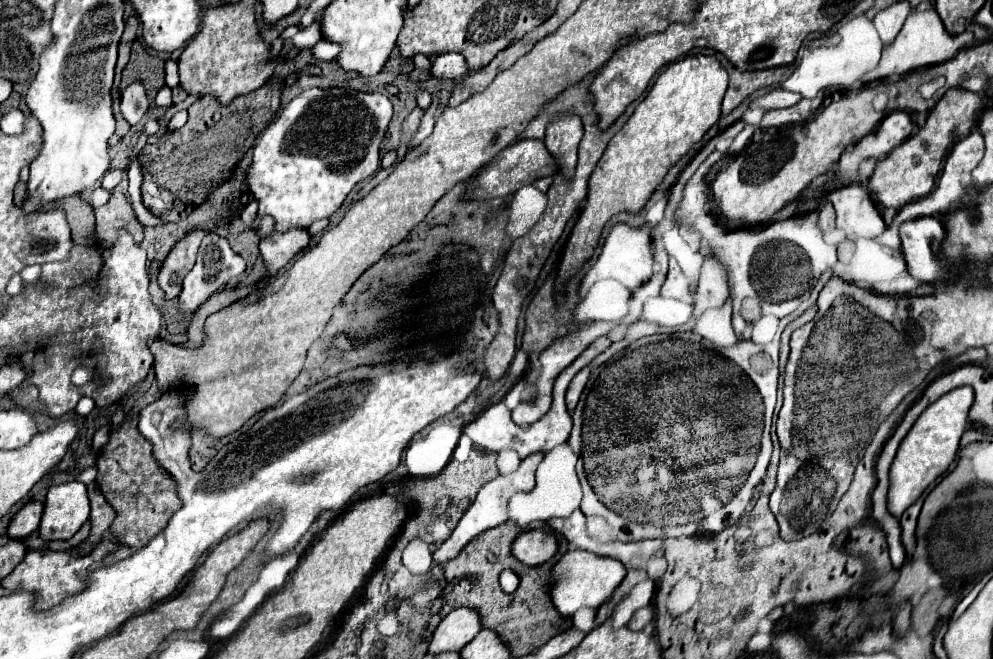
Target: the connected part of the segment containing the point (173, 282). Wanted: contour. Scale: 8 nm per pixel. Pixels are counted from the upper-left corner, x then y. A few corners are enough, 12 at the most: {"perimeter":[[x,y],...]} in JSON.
{"perimeter":[[188,232],[158,272],[168,300],[180,294],[204,232]]}

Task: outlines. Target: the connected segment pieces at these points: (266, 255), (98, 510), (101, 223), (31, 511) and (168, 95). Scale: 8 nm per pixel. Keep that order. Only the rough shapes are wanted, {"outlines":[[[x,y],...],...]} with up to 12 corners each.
{"outlines":[[[304,228],[260,240],[266,276],[272,278],[308,248]],[[96,484],[88,486],[90,530],[86,542],[76,546],[90,552],[108,532],[114,510]],[[122,192],[94,210],[98,240],[112,244],[124,228],[140,244],[144,226]],[[28,502],[10,522],[8,536],[24,540],[38,530],[42,504]],[[165,85],[154,101],[157,107],[173,104],[172,89]]]}

